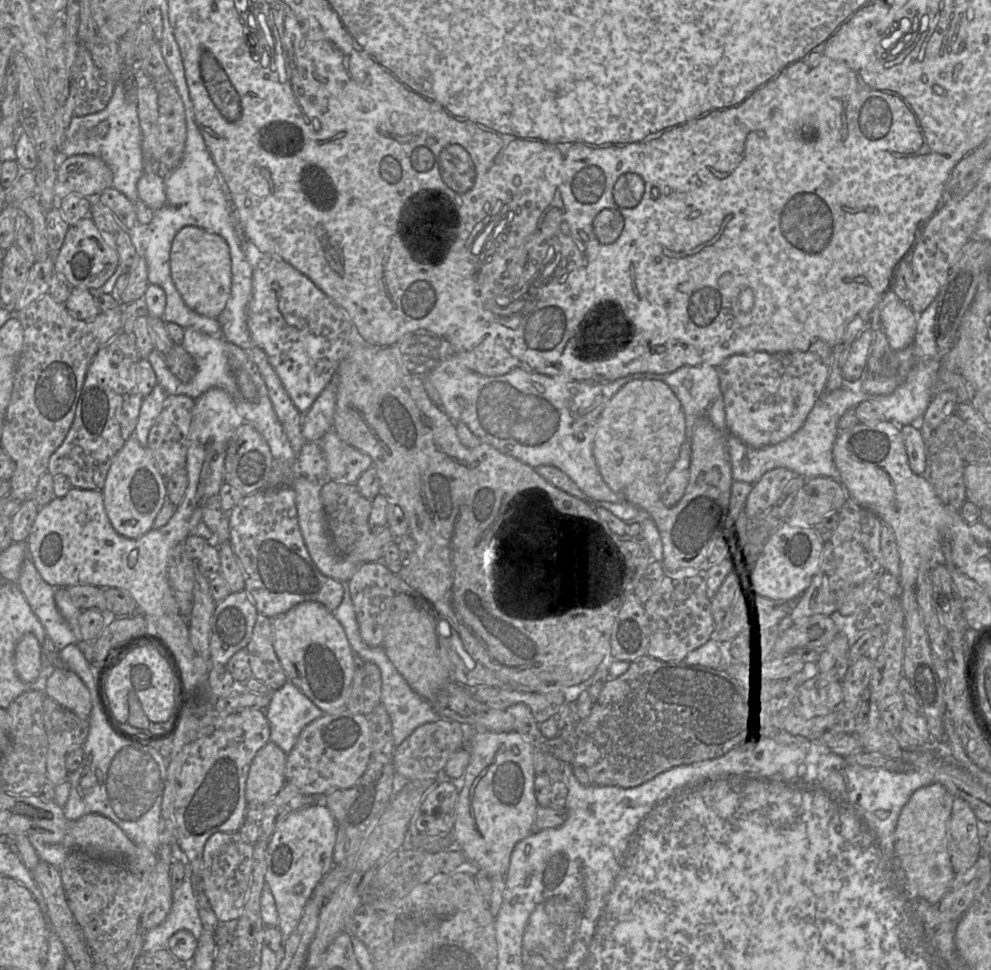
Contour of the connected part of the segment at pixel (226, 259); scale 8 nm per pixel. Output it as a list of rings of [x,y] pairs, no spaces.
[[[185,226],[175,235],[170,251],[171,278],[185,304],[194,312],[218,318],[231,293],[232,264],[227,242],[220,235]]]

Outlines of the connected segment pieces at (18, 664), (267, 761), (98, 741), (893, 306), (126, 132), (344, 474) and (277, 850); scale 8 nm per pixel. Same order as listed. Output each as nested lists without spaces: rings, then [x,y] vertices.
[[[26,633],[15,648],[15,667],[22,682],[34,682],[41,669],[40,647],[32,633]]]
[[[268,741],[254,756],[245,783],[247,803],[267,804],[285,785],[287,754]]]
[[[56,636],[56,640],[58,641],[53,641],[55,648],[60,651],[59,655],[65,664],[65,667],[67,667],[69,670],[75,672],[81,680],[85,683],[85,685],[88,687],[91,695],[91,701],[92,701],[92,710],[91,714],[89,716],[89,732],[88,736],[82,745],[83,748],[83,761],[81,762],[80,766],[73,771],[72,773],[69,773],[67,780],[69,781],[71,785],[70,789],[70,794],[69,794],[69,799],[67,803],[62,807],[63,813],[65,817],[68,820],[77,820],[81,818],[84,815],[90,814],[90,813],[96,813],[100,814],[111,821],[113,821],[128,837],[131,839],[138,847],[146,847],[149,851],[153,852],[157,856],[157,850],[159,848],[160,840],[159,840],[159,822],[160,822],[160,815],[161,815],[161,802],[162,802],[162,797],[163,797],[163,791],[165,787],[165,780],[166,780],[166,772],[167,772],[167,767],[166,767],[166,759],[163,758],[160,753],[151,748],[151,747],[146,747],[141,745],[141,743],[136,743],[132,742],[129,740],[125,740],[122,737],[118,736],[113,729],[111,728],[108,719],[106,717],[106,714],[104,712],[103,706],[101,704],[101,698],[100,698],[100,689],[99,689],[99,684],[98,684],[98,669],[92,667],[88,661],[86,660],[84,654],[80,650],[78,643],[81,641],[84,641],[82,639],[77,640],[74,644],[70,644],[65,647],[64,643],[60,641],[60,638]]]
[[[889,291],[875,308],[880,317],[880,328],[885,332],[892,350],[898,351],[914,341],[917,317],[908,303],[903,303]]]
[[[120,79],[106,108],[86,116],[74,116],[60,145],[63,156],[90,155],[103,160],[113,174],[113,187],[129,200],[139,200],[137,183],[144,174],[142,132],[139,122],[134,84]]]
[[[330,430],[318,442],[326,459],[326,478],[337,483],[355,484],[373,462],[370,456],[342,441]]]
[[[315,802],[287,815],[277,825],[268,841],[265,856],[265,884],[270,887],[275,899],[279,930],[284,938],[289,937],[296,929],[314,888],[334,865],[333,851],[337,830],[337,824],[329,809],[322,802]]]

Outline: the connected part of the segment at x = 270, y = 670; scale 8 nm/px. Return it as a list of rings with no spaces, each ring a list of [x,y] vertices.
[[[258,614],[246,649],[253,677],[271,691],[276,691],[288,680],[273,648],[271,621],[267,616]]]

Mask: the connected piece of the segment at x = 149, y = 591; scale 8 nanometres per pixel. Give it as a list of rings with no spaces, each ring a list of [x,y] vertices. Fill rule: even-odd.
[[[210,389],[196,400],[188,437],[185,466],[188,486],[183,500],[176,507],[173,516],[165,526],[152,529],[140,538],[128,539],[118,534],[112,527],[105,511],[101,491],[72,487],[64,497],[54,497],[47,505],[39,508],[26,540],[27,558],[30,558],[43,580],[49,585],[53,587],[94,585],[100,588],[119,588],[129,593],[136,602],[138,610],[146,618],[147,631],[160,635],[174,651],[185,685],[190,689],[190,706],[199,704],[200,690],[207,695],[211,661],[199,656],[190,643],[187,619],[180,613],[168,579],[168,557],[173,548],[182,543],[187,536],[195,535],[194,529],[202,522],[202,513],[206,502],[211,497],[217,496],[224,483],[224,462],[229,439],[243,424],[245,422],[238,414],[234,400],[224,390]]]

